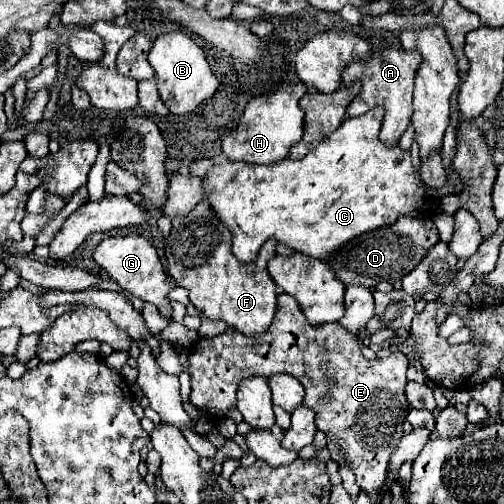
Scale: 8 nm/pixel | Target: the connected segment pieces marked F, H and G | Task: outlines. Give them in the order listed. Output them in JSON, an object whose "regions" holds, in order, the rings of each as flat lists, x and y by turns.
{"regions":[[[199,202,187,216,173,220,171,236,165,246,165,258,169,276,175,284,189,290,191,304,197,310,211,320,227,322,245,336,259,336,271,326,277,306,277,286,267,272,267,262,273,258,275,246,277,242,273,238,267,240,255,262,241,264,229,250,229,230,225,224,215,218,213,210,205,202]],[[305,84,291,86,287,90,277,90,273,94,257,96,253,98,245,114,241,116,241,122,237,130,227,134,223,138,223,154,229,160,247,162,247,164,275,164,289,156,291,146,295,146,303,136,303,110,299,106,301,96,307,92]],[[117,236,117,238,105,238,93,252,93,260,107,272,107,276,117,282,123,290,129,290,135,298,151,302,157,306,159,314,163,318,171,318,171,304,167,300,169,290,173,288,173,282,169,282,163,264,157,256,157,250,141,236]]]}

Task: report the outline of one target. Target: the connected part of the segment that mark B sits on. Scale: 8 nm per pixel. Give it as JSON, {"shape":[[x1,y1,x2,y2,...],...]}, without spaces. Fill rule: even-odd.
{"shape":[[169,32,155,40,151,52,149,52,149,64,155,70,157,90,161,96,161,102,173,112,173,114,189,114,193,112,203,100,211,98,219,86,219,80,209,68,209,62,205,60,205,52,193,42,193,38,185,32]]}

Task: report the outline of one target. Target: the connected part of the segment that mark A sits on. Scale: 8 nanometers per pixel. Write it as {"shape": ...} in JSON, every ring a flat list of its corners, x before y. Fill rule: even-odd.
{"shape":[[383,50,383,52,377,52,375,56,371,56,371,60,367,60,367,62,353,62,343,72,345,86,351,86,357,80,363,84,361,94,353,100,353,104,349,108,349,116,361,114,361,102,365,102,369,110,383,104,385,118,383,118,383,128,381,128,379,138,385,146,397,146,399,138,403,136,403,132,409,126,411,112,413,112,413,108,411,108,413,82,415,82,415,74,419,70,419,64,421,64,421,54,419,52]]}

